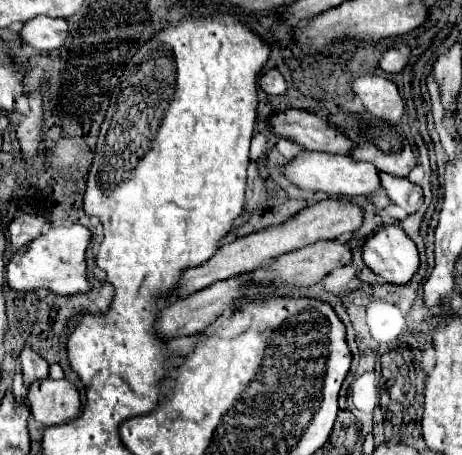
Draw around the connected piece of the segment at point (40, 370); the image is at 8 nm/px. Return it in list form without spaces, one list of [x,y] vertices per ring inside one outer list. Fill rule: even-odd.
[[[26,345],[20,353],[20,363],[22,363],[22,373],[24,373],[24,383],[32,385],[36,379],[46,379],[48,377],[48,363],[32,351],[30,345]]]

